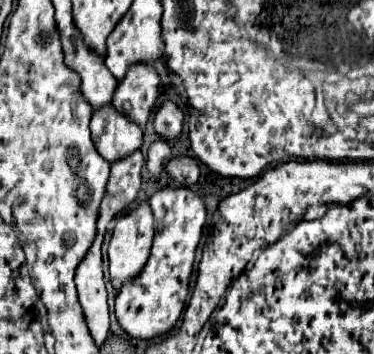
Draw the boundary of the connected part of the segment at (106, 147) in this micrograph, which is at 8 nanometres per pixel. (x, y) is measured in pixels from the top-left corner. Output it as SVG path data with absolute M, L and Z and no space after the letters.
M102 107L92 115L90 123L96 151L108 161L124 159L142 147L142 131L114 107Z

